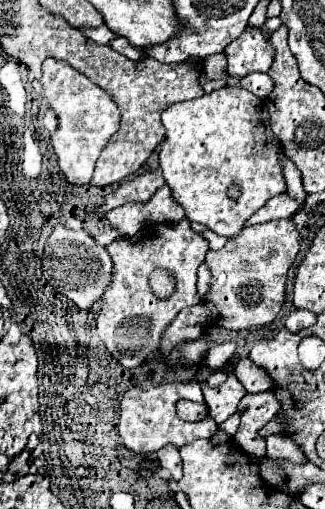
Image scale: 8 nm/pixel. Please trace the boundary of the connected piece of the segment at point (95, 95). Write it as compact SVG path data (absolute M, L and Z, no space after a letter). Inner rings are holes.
M45 60L41 84L45 90L45 98L59 120L57 130L51 134L51 146L55 150L57 164L69 184L89 184L101 150L119 129L120 111L105 90L93 84L87 76L81 76L63 60Z

